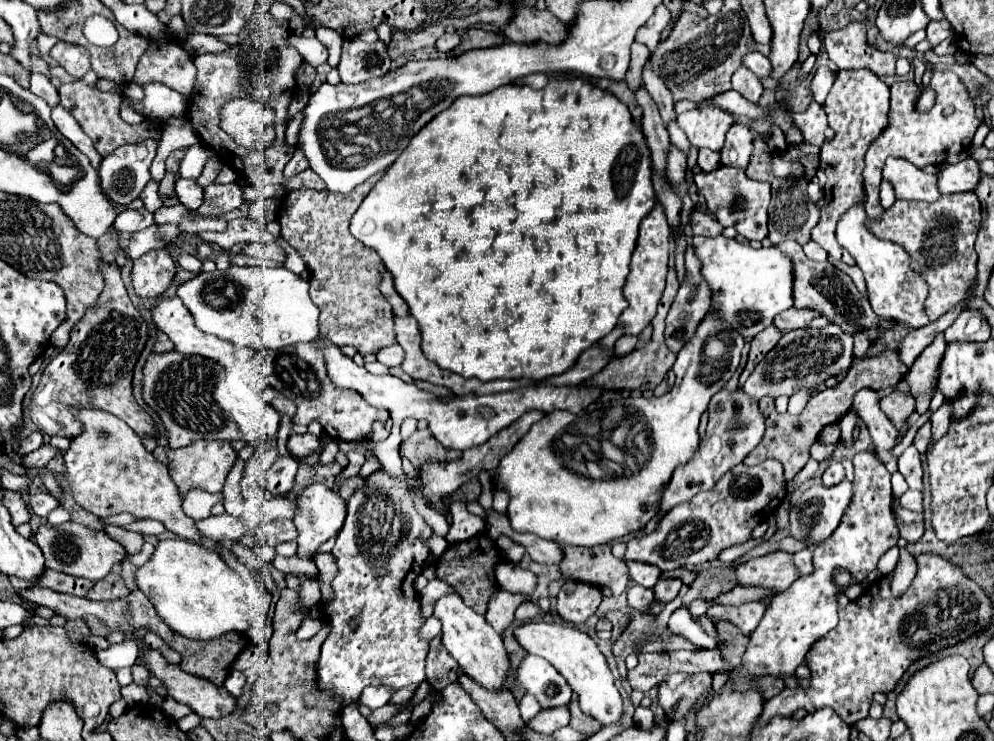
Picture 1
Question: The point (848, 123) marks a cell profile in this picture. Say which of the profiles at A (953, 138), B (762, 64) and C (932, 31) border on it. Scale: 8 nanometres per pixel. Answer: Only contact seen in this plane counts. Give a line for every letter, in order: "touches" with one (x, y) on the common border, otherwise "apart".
A: touches (874, 139)
B: apart
C: apart

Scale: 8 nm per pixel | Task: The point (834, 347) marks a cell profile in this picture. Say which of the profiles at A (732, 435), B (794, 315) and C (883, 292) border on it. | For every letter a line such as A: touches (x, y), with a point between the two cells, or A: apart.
A: touches (747, 394)
B: touches (794, 329)
C: apart

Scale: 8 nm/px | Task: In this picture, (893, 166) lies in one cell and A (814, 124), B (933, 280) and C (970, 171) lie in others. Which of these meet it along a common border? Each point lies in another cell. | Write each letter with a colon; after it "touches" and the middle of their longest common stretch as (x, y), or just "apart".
A: apart
B: touches (918, 199)
C: touches (936, 185)

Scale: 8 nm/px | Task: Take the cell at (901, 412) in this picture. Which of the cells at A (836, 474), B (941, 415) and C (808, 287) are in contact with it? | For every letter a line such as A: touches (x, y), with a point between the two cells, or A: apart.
A: apart
B: apart
C: apart

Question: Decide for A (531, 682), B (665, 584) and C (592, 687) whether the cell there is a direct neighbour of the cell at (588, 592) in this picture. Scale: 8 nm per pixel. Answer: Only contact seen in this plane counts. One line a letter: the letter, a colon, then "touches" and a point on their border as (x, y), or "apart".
A: apart
B: apart
C: touches (568, 624)

